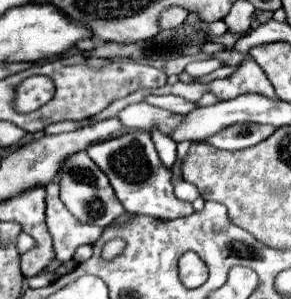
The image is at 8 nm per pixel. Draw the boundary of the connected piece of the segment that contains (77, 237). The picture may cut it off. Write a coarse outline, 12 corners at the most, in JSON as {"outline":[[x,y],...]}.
{"outline":[[46,187],[46,225],[60,263],[80,245],[92,245],[104,227],[80,225]]}

